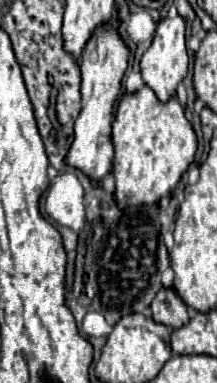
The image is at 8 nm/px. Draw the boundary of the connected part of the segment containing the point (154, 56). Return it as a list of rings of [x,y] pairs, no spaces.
[[[183,16],[163,18],[155,30],[149,50],[141,58],[143,82],[157,94],[157,98],[161,102],[167,102],[175,94],[177,84],[187,74],[187,68],[189,68],[189,56],[187,56],[187,48],[185,48],[185,18]]]

